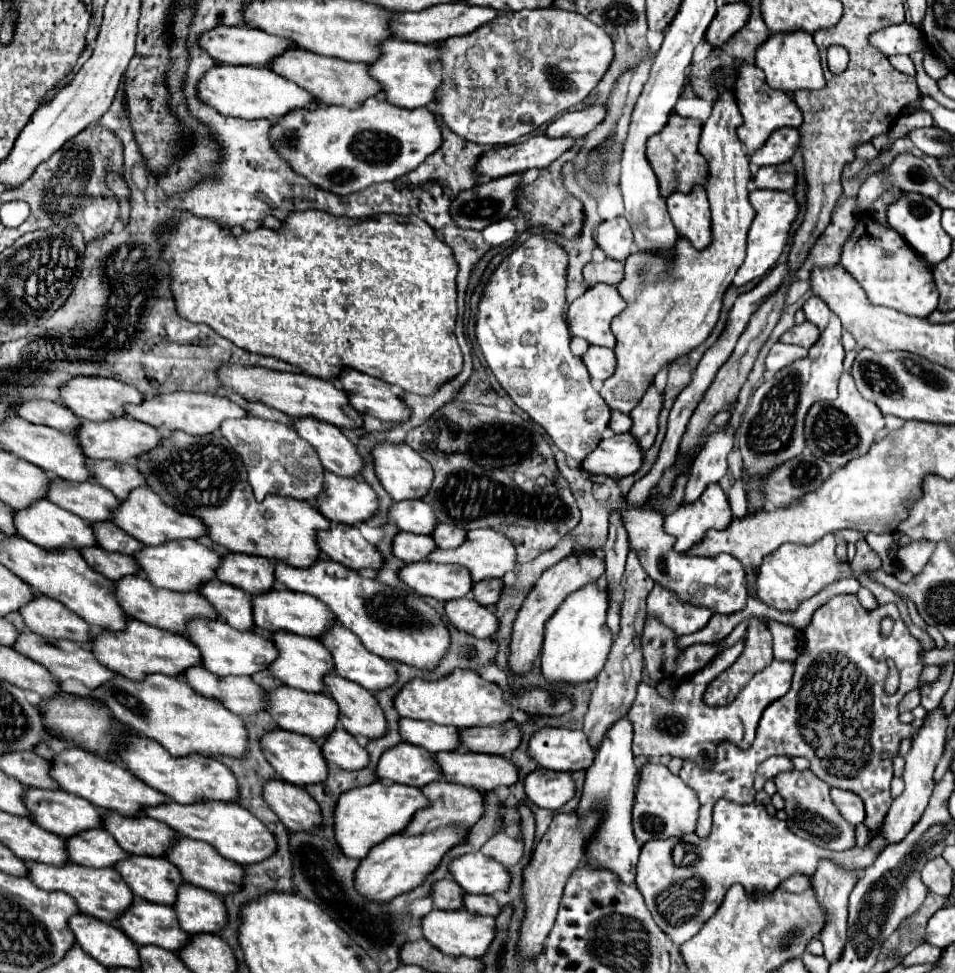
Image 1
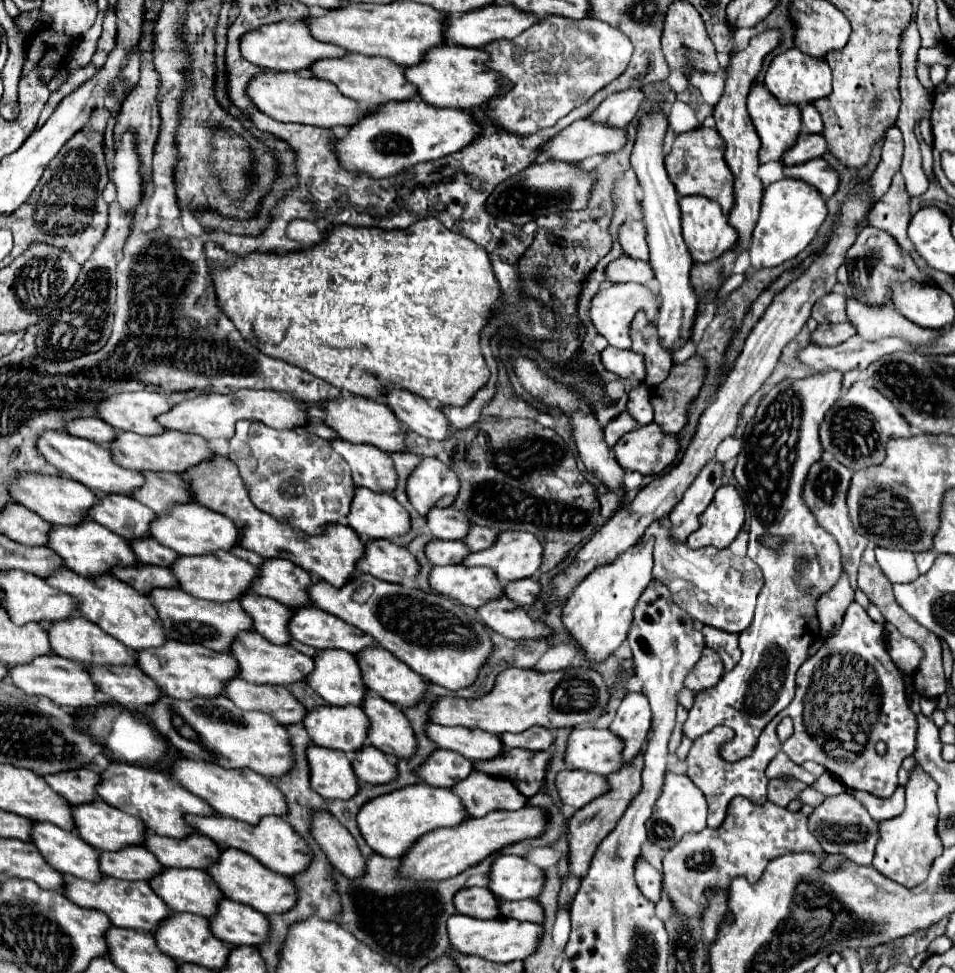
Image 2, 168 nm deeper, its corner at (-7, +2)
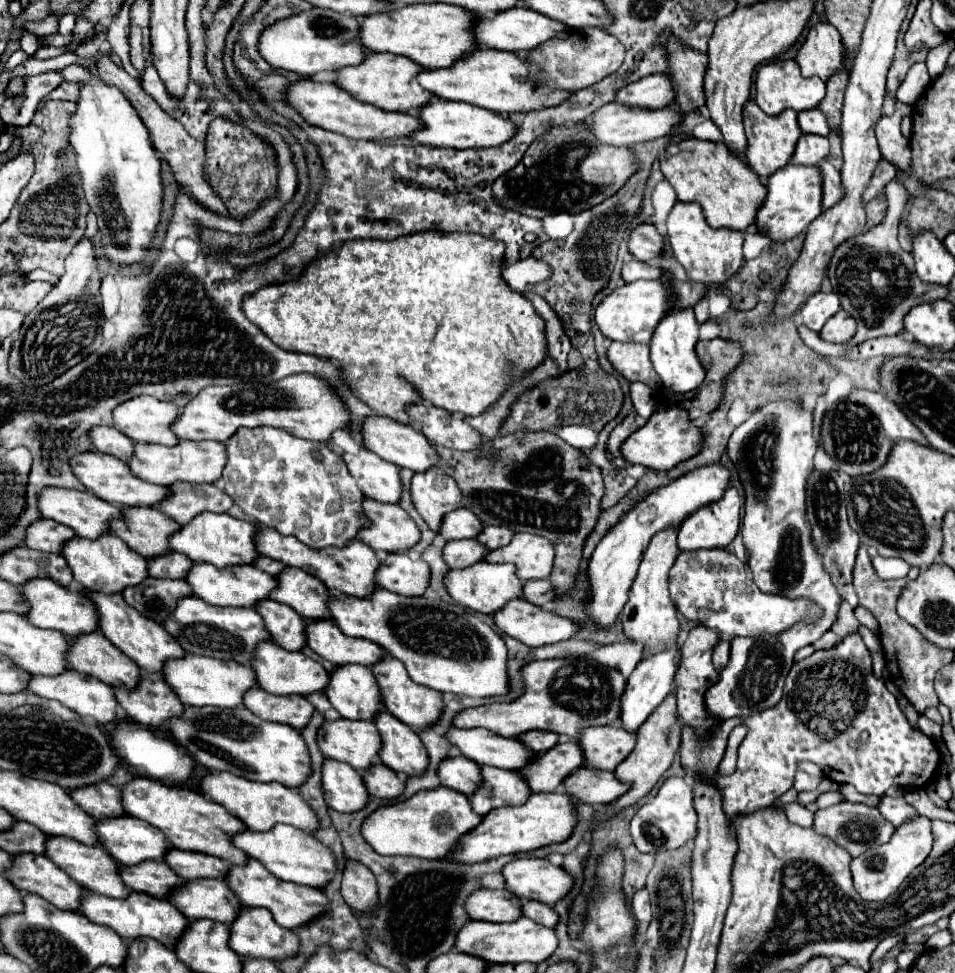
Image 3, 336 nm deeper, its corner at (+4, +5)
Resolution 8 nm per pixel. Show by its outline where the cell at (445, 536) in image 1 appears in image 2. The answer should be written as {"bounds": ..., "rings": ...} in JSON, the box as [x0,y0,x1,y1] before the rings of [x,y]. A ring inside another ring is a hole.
{"bounds":[463,525,497,551],"rings":[[[471,525],[463,543],[469,547],[469,551],[481,551],[481,549],[489,547],[489,543],[493,543],[495,537],[497,537],[497,531],[493,531],[493,529],[481,527],[481,525]]]}

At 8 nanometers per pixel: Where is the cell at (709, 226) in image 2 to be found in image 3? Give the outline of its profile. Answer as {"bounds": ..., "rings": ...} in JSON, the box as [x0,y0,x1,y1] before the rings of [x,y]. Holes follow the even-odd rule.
{"bounds":[668,202,744,284],"rings":[[[678,202],[668,216],[668,240],[676,260],[686,268],[686,274],[694,282],[704,284],[724,284],[730,280],[742,266],[742,242],[744,234],[734,230],[714,230],[706,224],[702,208],[694,202]]]}

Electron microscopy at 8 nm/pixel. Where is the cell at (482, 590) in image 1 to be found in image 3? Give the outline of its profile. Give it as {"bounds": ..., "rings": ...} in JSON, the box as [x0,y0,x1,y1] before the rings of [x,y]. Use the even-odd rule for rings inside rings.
{"bounds":[524,580,556,606],"rings":[[[530,580],[524,586],[524,592],[526,592],[524,598],[538,606],[550,606],[556,600],[556,590],[550,580]]]}

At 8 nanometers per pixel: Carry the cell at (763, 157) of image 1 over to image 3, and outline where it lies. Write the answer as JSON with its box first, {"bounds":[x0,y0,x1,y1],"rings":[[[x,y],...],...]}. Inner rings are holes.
{"bounds":[792,134,828,164],"rings":[[[802,134],[792,156],[794,164],[820,164],[828,156],[828,138],[816,134]]]}

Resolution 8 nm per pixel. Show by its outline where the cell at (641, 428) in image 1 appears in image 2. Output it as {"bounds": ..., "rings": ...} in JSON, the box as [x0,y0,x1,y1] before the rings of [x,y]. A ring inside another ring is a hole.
{"bounds":[651,357,705,435],"rings":[[[691,357],[681,365],[673,365],[667,379],[655,387],[651,405],[655,411],[655,423],[663,433],[675,435],[687,423],[687,403],[699,393],[705,371],[701,371],[701,359]]]}

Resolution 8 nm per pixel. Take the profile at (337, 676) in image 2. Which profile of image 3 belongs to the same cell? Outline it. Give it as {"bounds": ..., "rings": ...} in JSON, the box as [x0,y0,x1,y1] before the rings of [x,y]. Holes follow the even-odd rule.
{"bounds":[326,668,382,720],"rings":[[[336,668],[326,690],[332,706],[348,720],[374,720],[382,712],[382,694],[370,668]]]}

